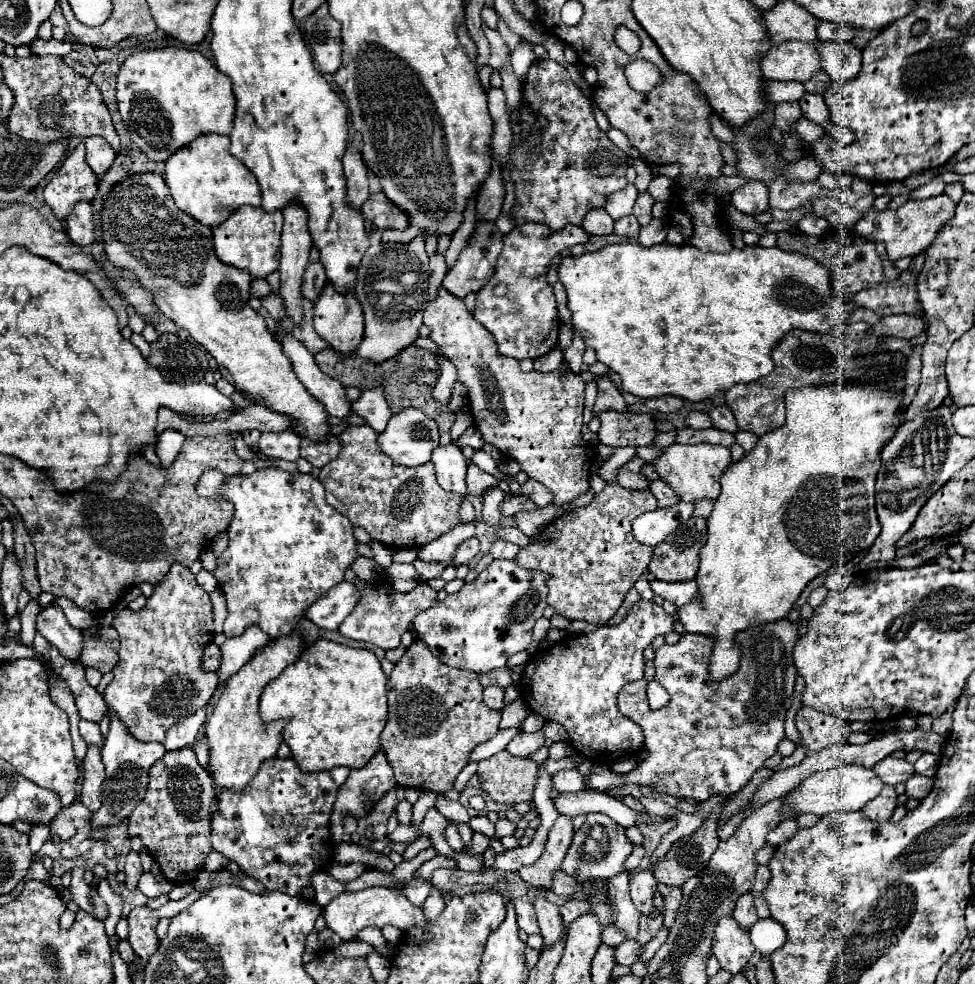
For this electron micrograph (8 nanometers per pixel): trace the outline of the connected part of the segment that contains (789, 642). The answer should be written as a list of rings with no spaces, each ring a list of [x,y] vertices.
[[[788,619],[760,623],[740,631],[736,635],[740,667],[720,681],[712,681],[708,673],[714,639],[682,633],[676,645],[662,645],[656,649],[656,681],[670,693],[670,703],[656,711],[650,709],[646,680],[628,683],[618,695],[620,711],[644,731],[646,759],[624,775],[596,765],[590,773],[592,781],[588,783],[602,791],[636,783],[652,791],[682,799],[694,797],[698,801],[706,801],[716,793],[734,795],[750,781],[752,773],[778,751],[778,743],[784,739],[784,717],[792,705],[796,679],[792,661],[796,639],[798,623]]]

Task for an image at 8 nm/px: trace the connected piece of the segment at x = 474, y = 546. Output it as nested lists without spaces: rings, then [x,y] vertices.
[[[470,537],[458,546],[451,565],[454,567],[466,565],[478,551],[480,551],[480,541],[476,537]]]

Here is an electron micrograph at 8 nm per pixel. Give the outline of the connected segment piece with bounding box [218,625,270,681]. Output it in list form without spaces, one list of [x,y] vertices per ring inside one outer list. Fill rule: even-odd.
[[[252,625],[252,629],[246,629],[240,637],[226,639],[224,645],[220,647],[222,649],[222,665],[218,669],[220,681],[232,677],[256,651],[266,647],[266,643],[270,643],[270,637],[262,629],[256,629],[256,625]]]

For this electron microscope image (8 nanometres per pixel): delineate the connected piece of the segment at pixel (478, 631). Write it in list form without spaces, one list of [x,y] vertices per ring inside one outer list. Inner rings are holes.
[[[496,559],[472,583],[466,583],[458,593],[446,595],[442,601],[436,601],[436,605],[426,609],[424,613],[418,613],[412,623],[414,631],[430,647],[430,651],[448,667],[468,669],[474,673],[488,673],[506,667],[506,661],[514,653],[528,649],[532,643],[534,623],[542,617],[542,611],[546,607],[546,577],[546,573],[522,569],[514,561]]]

